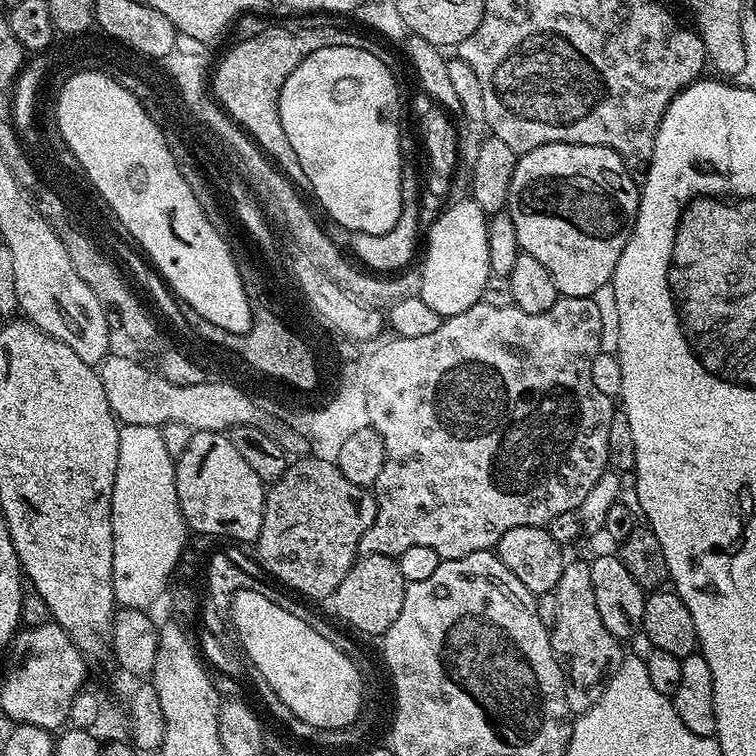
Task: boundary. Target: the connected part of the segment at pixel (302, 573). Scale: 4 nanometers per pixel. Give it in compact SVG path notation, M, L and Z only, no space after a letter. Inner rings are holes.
M300 458L289 463L288 468L267 489L264 498L262 530L254 542L256 556L264 568L276 580L288 588L309 596L312 600L327 601L335 592L338 582L346 578L360 552L360 539L376 517L376 497L369 489L354 486L348 481L335 463L315 458Z

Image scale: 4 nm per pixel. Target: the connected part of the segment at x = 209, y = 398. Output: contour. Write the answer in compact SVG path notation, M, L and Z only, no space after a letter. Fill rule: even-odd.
M109 354L100 361L98 365L102 390L106 390L106 402L110 402L110 410L116 415L117 421L121 425L133 424L134 426L154 426L160 428L161 425L170 422L182 422L183 425L190 426L193 432L223 432L227 433L233 428L241 426L264 426L270 420L269 414L257 411L257 407L245 400L240 392L233 391L229 382L223 379L205 379L202 384L194 386L178 386L170 382L166 377L160 375L159 371L147 368L144 364L139 364L136 360L131 360L128 356L115 356Z

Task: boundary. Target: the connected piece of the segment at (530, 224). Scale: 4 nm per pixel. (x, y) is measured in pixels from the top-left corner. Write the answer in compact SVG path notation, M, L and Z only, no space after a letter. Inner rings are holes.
M547 144L519 157L510 179L506 211L514 218L521 253L538 258L546 266L560 296L595 297L599 288L607 289L611 285L640 205L638 180L631 175L635 176L624 159L606 146Z

